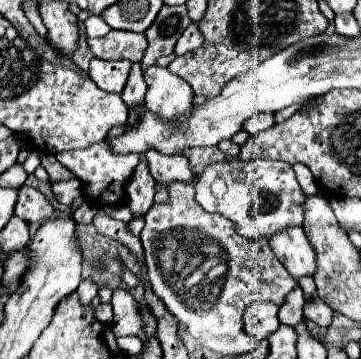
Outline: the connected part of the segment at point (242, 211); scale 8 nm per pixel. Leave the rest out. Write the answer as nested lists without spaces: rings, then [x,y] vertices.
[[[227,159],[207,165],[195,183],[195,201],[205,211],[231,219],[235,231],[245,239],[269,239],[283,229],[303,227],[305,199],[293,167],[285,161]]]

